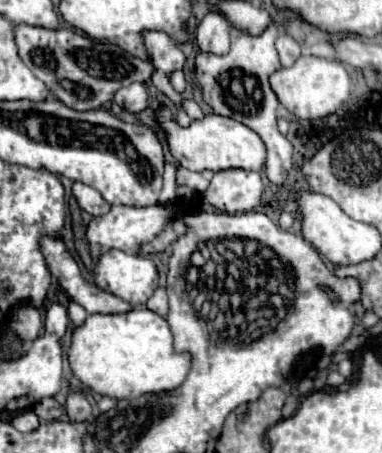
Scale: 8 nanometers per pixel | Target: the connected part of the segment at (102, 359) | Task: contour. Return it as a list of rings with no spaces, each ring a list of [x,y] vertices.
[[[137,307],[121,315],[89,315],[87,321],[73,331],[69,363],[79,381],[99,395],[119,401],[145,393],[173,391],[185,381],[191,355],[173,349],[173,335],[163,317],[147,307]]]

